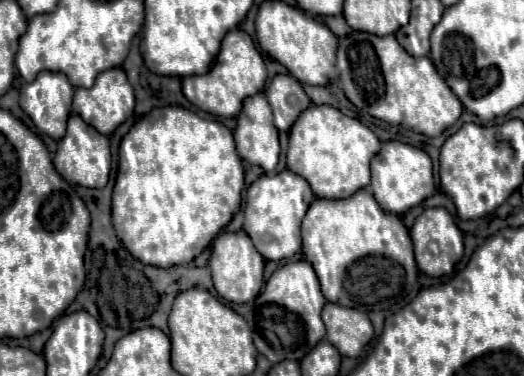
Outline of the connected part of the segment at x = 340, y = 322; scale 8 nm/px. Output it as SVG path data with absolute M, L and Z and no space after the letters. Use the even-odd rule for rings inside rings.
M326 303L322 311L326 323L326 339L338 347L340 355L358 357L364 345L374 337L372 323L366 313L354 311L350 307L338 307L336 303Z

